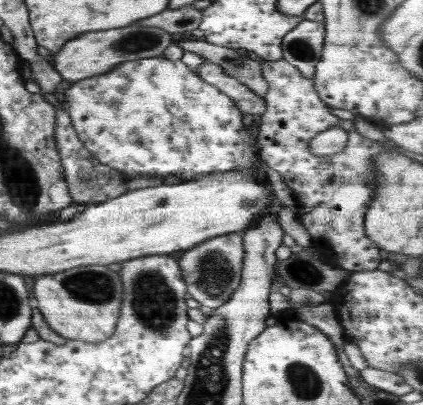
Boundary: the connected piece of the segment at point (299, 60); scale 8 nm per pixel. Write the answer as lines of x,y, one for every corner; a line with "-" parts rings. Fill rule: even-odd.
303,19
284,36
281,45
283,59
298,68
303,76
314,79
315,67
320,61
324,40
324,21

